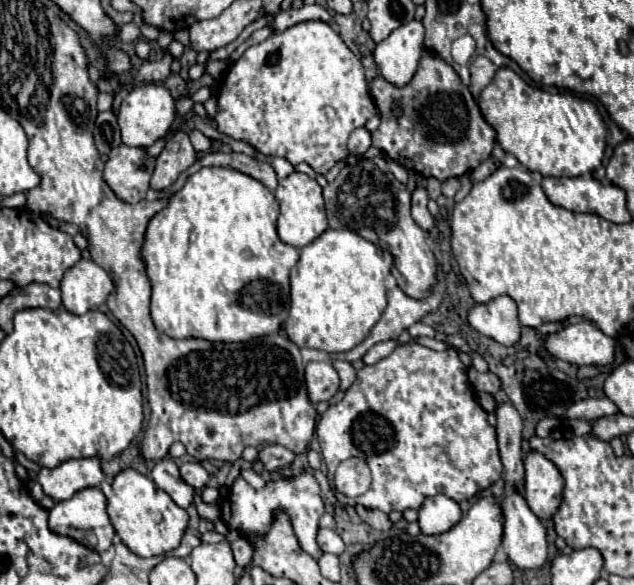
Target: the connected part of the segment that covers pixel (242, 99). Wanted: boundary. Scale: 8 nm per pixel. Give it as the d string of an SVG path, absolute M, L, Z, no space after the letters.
M320 20L300 22L282 34L272 34L262 44L248 48L236 64L230 66L218 92L218 132L248 142L264 156L286 158L292 166L306 162L314 170L326 174L338 160L348 156L348 136L354 128L364 126L372 118L374 100L368 92L364 66L344 44L338 32Z

